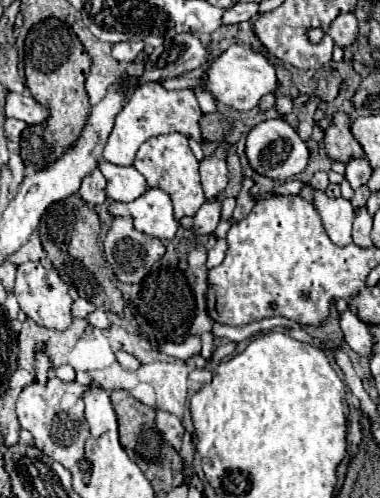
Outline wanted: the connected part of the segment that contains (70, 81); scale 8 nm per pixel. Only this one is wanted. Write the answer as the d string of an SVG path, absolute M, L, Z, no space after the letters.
M48 18L36 24L26 38L26 82L28 88L42 106L48 108L48 120L42 124L28 126L22 132L22 154L28 164L36 164L38 168L46 168L54 164L62 152L72 148L88 120L90 102L84 90L84 80L90 70L90 56L86 54L82 42L64 22L56 18Z

